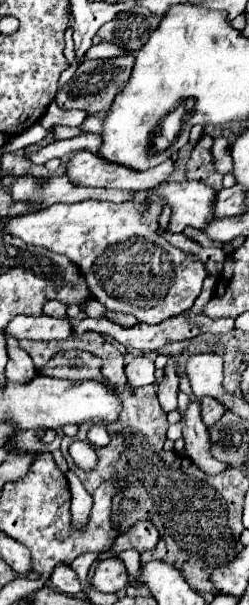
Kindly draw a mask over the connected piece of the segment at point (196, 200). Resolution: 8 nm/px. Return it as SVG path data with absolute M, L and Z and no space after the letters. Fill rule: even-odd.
M200 181L168 183L160 187L158 193L172 207L172 221L170 221L172 233L182 233L186 227L194 227L202 231L208 219L216 219L214 199L218 191L206 183Z

